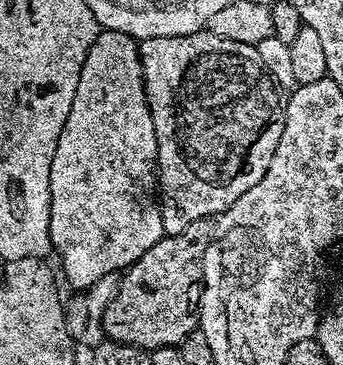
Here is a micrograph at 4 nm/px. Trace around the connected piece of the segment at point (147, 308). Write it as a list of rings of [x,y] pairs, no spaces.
[[[202,216],[184,226],[167,228],[146,250],[120,267],[118,291],[106,306],[102,316],[102,330],[106,339],[114,342],[131,342],[135,346],[156,348],[159,346],[177,346],[185,337],[194,333],[199,326],[201,308],[201,288],[207,272],[207,240],[211,222]]]

